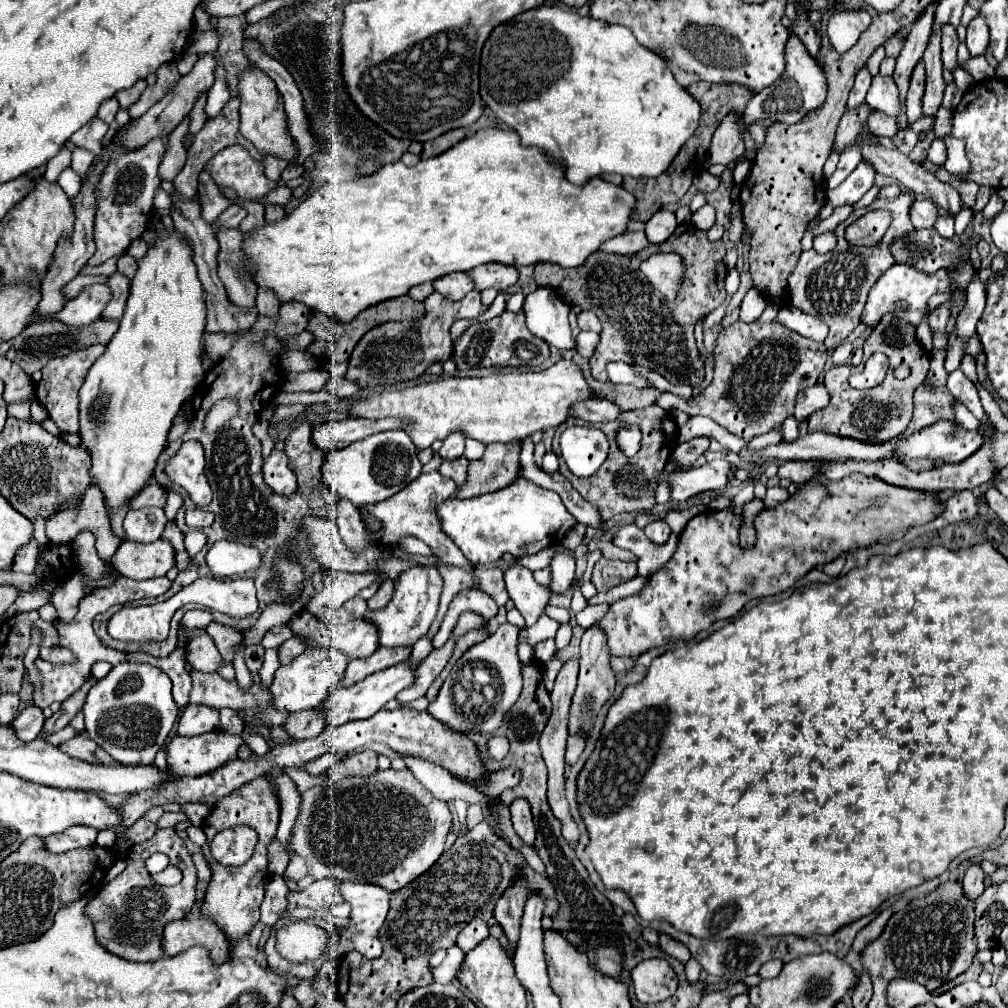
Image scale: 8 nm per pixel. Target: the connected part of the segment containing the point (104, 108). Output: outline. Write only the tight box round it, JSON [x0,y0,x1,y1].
[98,98,120,124]

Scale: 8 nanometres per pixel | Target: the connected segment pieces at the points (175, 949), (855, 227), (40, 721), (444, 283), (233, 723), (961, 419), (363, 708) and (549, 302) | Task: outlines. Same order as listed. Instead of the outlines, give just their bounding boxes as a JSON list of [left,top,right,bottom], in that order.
[[162,916,232,964],[846,210,892,248],[12,706,44,742],[434,272,474,300],[220,708,244,734],[954,400,980,430],[320,658,420,726],[524,288,574,350]]

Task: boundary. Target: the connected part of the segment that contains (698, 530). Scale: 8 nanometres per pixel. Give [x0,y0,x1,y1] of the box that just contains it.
[598,474,942,658]

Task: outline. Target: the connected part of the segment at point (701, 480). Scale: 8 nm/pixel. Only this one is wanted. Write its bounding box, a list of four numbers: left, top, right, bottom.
[670,460,732,500]

